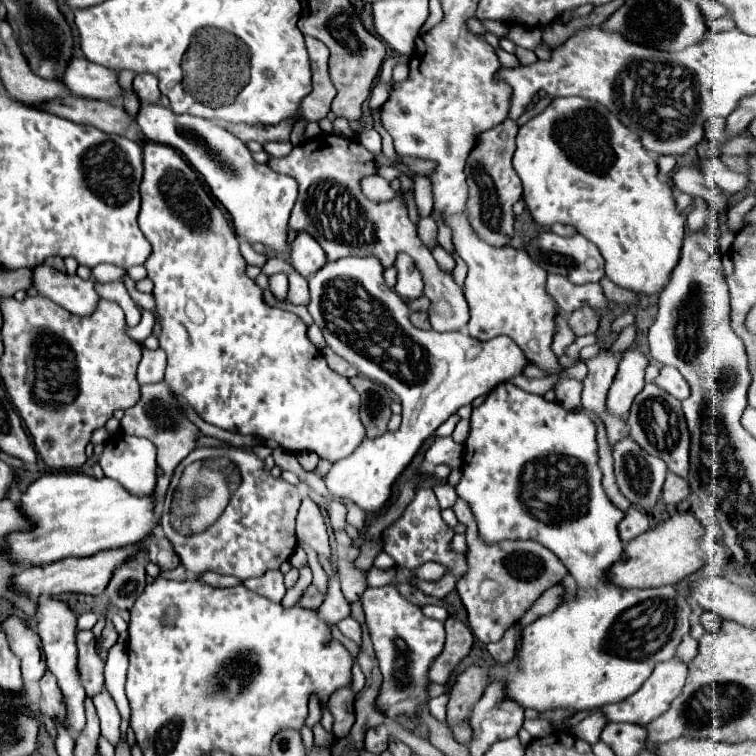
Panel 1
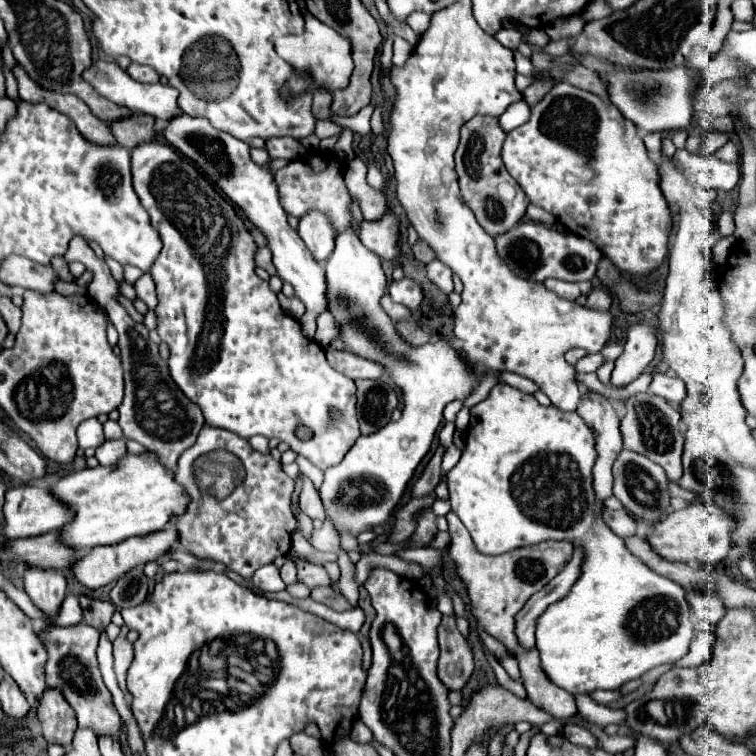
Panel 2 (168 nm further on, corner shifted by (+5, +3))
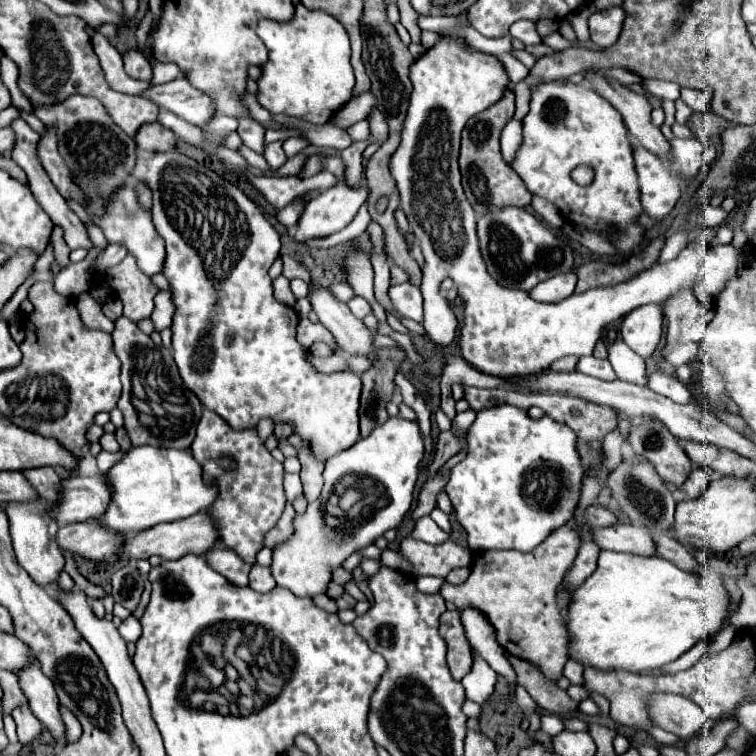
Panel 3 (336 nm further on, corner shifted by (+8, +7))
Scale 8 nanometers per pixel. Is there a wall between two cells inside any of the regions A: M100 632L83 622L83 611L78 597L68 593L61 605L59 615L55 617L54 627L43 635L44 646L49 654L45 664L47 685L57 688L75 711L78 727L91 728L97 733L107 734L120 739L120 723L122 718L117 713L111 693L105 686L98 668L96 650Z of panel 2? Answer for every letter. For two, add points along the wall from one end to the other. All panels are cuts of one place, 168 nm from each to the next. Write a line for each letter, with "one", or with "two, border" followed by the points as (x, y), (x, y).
A: two, border (82, 622), (70, 626), (54, 625)

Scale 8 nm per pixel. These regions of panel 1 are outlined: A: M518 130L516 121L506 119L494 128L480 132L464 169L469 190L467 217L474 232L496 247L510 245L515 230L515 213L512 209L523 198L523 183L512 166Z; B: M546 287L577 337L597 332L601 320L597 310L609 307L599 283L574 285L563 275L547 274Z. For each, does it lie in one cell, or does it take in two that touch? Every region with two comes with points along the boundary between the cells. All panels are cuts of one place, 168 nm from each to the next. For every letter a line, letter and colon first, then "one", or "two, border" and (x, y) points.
A: one
B: two, border (596, 310), (592, 306), (585, 304), (576, 308), (567, 316)

